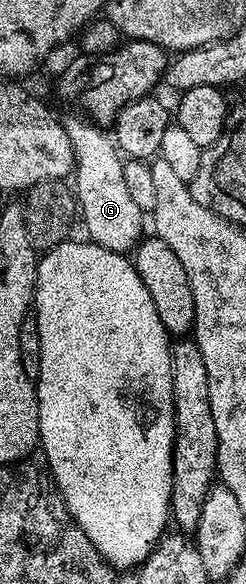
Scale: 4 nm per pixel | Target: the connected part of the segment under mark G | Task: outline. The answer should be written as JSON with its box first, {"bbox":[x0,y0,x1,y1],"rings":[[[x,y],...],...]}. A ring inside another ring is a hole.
{"bbox":[63,116,146,254],"rings":[[[87,116],[63,118],[66,135],[70,135],[70,147],[76,153],[74,188],[78,202],[78,213],[82,225],[88,228],[87,236],[96,245],[106,247],[115,253],[127,254],[135,250],[146,225],[145,210],[134,203],[126,178],[122,176],[125,158],[116,148],[115,140],[108,137],[103,128]]]}

